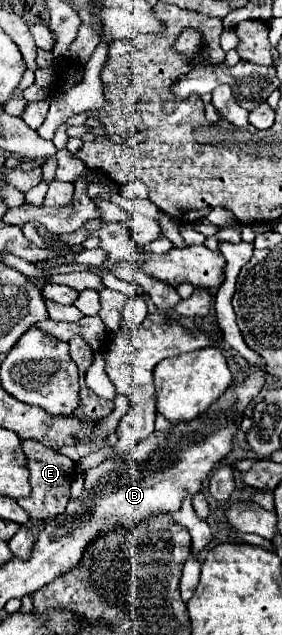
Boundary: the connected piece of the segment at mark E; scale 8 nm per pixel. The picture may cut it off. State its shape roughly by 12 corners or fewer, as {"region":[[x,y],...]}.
{"region":[[34,439],[22,441],[32,493],[18,505],[54,519],[70,499],[74,461]]}

